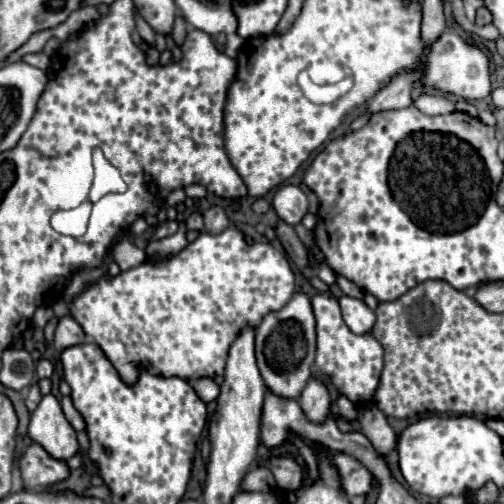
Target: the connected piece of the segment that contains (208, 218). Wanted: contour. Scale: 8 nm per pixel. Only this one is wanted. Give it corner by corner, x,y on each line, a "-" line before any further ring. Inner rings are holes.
211,206
203,214
203,220
205,220
205,232
207,234
221,234
229,226
229,220
227,220
221,206

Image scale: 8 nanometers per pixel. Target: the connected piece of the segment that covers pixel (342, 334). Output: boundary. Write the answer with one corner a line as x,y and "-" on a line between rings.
318,293
311,297
311,305
317,320
317,354
315,368
329,378
335,390
347,396
355,406
373,402
375,390
383,370
383,348
371,334
353,334
343,322
337,298
329,293

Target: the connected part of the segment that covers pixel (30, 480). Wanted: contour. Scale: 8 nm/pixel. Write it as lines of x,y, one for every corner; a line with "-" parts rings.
31,444
25,452
25,456
19,462
23,484
27,490
35,488
47,488
55,482
65,480
71,470
65,460
57,460
45,452
39,444

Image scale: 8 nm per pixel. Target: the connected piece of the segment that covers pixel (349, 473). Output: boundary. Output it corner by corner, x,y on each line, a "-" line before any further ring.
335,454
333,456
333,466
337,468
339,480
341,480
341,490
345,496
359,496
367,494
371,490
371,472
353,456
349,454

